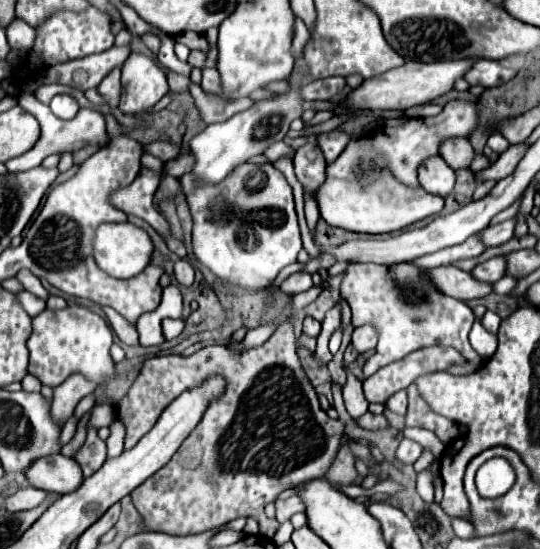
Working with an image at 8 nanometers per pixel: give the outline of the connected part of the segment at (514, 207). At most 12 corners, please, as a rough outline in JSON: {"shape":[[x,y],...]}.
{"shape":[[522,195],[509,208],[491,220],[498,224],[515,217],[519,210]]}

